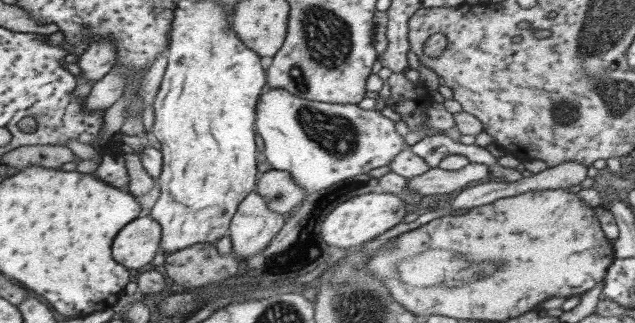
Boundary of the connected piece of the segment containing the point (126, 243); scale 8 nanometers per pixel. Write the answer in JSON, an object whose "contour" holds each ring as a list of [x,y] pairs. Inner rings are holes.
{"contour":[[[151,216],[136,217],[118,232],[111,244],[111,257],[128,270],[143,270],[159,250],[161,228]]]}

